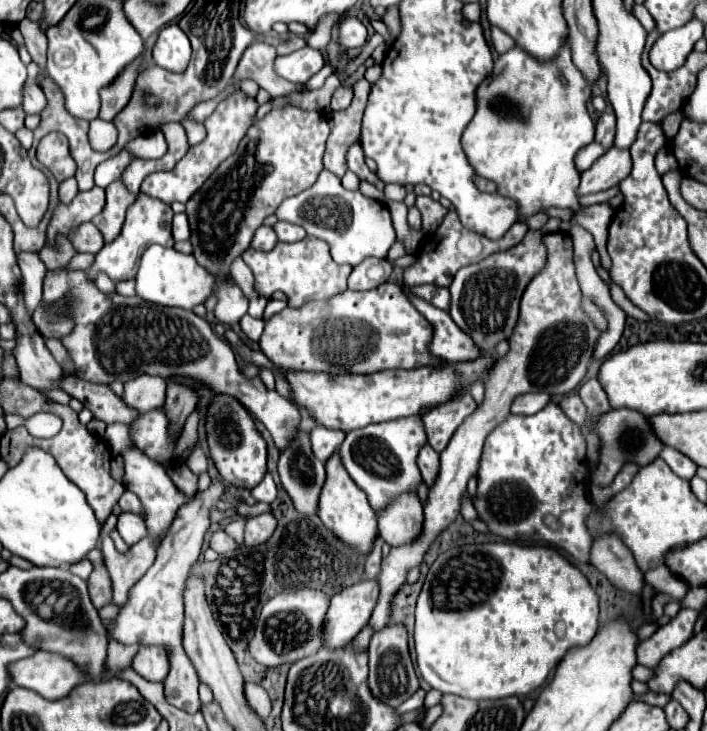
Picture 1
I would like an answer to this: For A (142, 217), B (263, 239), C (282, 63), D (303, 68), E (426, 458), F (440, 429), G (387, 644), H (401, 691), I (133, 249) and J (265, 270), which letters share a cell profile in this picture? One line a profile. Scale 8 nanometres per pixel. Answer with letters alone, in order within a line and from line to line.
A I
B
C D
E
F
G H
J

